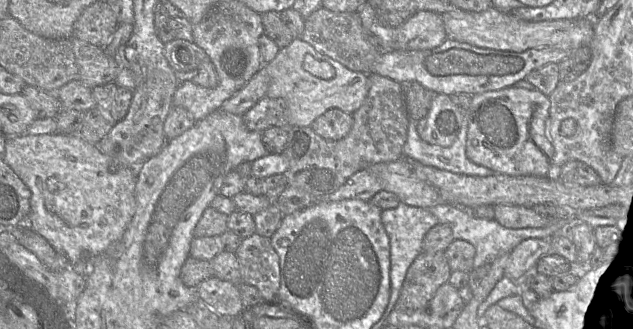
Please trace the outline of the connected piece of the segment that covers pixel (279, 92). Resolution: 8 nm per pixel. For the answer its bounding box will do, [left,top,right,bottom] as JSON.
[265,38,368,127]

